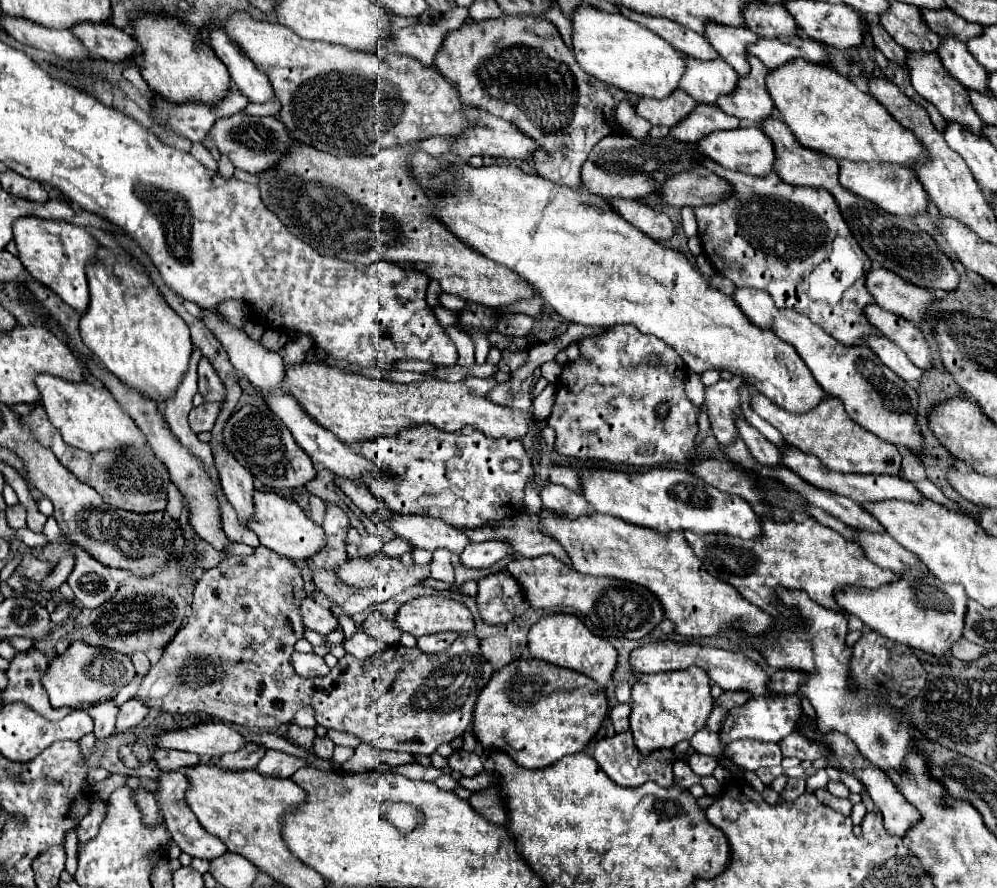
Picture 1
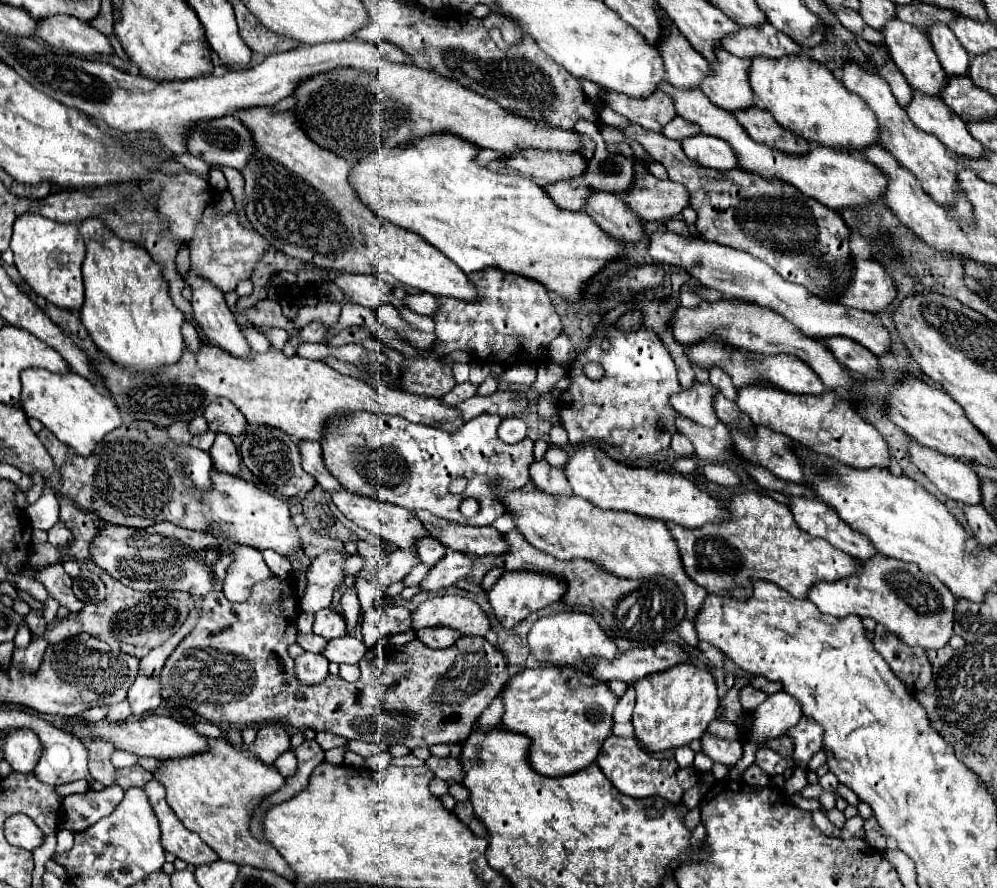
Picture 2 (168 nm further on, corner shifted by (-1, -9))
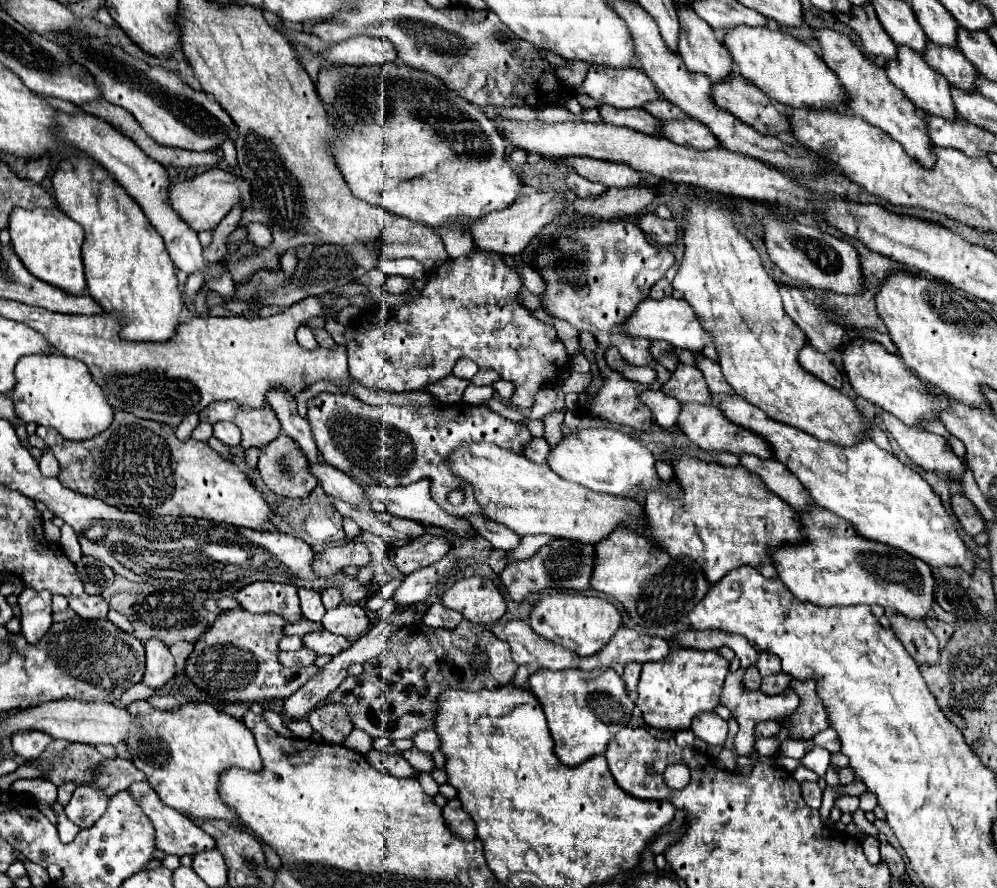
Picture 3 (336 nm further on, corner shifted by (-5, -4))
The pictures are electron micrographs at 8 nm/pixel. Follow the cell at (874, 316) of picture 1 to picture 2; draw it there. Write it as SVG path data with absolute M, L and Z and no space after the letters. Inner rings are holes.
M660 228L652 234L648 252L656 260L680 266L682 270L690 272L706 288L718 290L724 298L744 298L744 300L750 300L750 302L756 302L760 306L780 312L786 320L796 324L808 336L814 336L814 338L846 336L846 338L860 342L876 356L884 356L884 354L892 352L890 332L886 330L886 326L880 322L880 318L876 314L848 308L844 304L824 304L824 300L816 300L816 296L812 296L806 288L786 282L776 270L772 270L768 264L764 264L762 260L758 260L746 252L740 252L740 250L734 250L728 246L720 246L716 242L706 242L700 238L686 240L678 234L668 232L666 228Z

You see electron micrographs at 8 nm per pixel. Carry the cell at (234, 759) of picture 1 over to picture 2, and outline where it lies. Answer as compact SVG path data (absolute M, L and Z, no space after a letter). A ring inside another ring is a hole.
M268 724L258 728L258 736L256 740L246 746L246 750L258 758L262 764L274 764L274 760L284 754L286 750L290 750L290 736L284 730L284 726L280 724Z

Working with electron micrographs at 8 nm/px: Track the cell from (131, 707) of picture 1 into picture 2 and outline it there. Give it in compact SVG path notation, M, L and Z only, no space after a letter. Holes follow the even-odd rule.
M138 676L132 688L128 690L128 702L132 710L132 718L142 718L144 714L156 710L162 702L160 698L160 682L156 678Z

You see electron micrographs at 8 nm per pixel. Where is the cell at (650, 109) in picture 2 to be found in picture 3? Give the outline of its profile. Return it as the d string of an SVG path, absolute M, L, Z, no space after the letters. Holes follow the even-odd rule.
M594 65L576 93L586 93L598 103L608 103L622 109L642 107L644 103L658 99L654 83L636 67L614 69Z

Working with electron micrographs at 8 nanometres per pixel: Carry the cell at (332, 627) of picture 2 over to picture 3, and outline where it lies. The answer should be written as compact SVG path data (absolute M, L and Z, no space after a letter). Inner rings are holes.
M340 603L338 607L326 611L322 619L322 627L334 635L342 635L350 641L358 639L362 633L368 631L368 615L360 605Z

